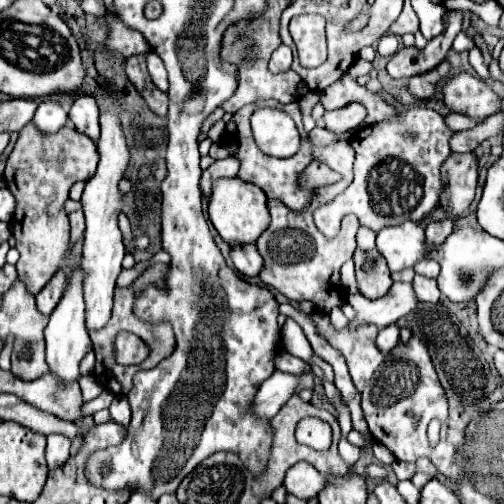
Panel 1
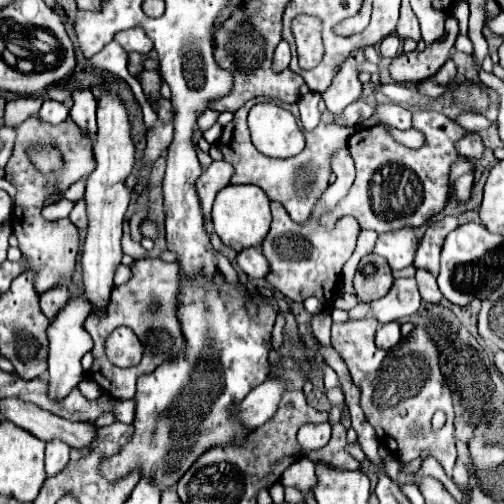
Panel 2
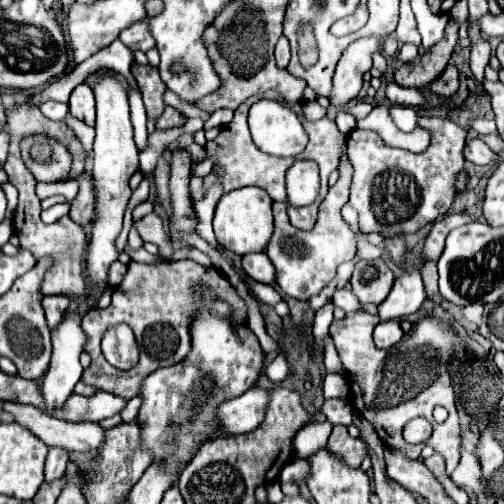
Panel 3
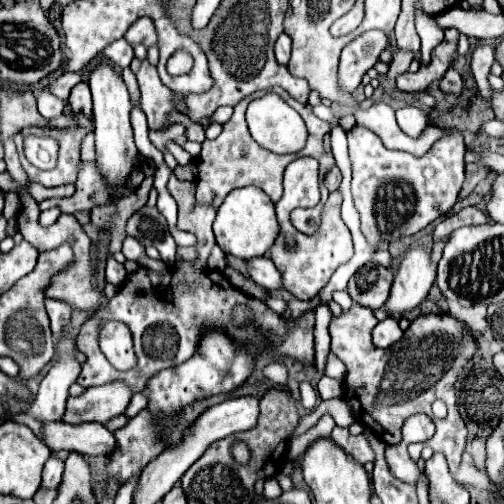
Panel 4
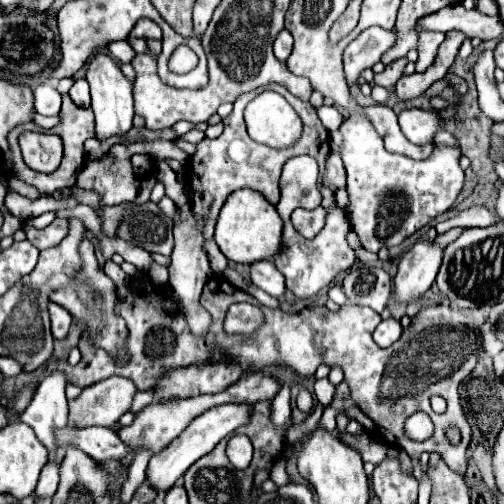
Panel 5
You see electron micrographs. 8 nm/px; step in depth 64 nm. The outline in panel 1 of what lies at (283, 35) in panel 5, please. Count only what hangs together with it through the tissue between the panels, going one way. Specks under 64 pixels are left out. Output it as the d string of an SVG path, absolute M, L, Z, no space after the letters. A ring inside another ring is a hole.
M280 44L274 54L272 54L272 60L270 60L270 70L272 72L286 72L292 64L292 52L286 44Z

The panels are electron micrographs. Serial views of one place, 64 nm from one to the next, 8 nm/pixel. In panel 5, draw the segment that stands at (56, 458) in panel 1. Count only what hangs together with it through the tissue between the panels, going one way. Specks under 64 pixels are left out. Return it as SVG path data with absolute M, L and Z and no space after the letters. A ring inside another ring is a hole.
M48 462L42 468L38 486L34 490L34 498L52 498L54 492L56 492L56 488L58 488L58 464Z

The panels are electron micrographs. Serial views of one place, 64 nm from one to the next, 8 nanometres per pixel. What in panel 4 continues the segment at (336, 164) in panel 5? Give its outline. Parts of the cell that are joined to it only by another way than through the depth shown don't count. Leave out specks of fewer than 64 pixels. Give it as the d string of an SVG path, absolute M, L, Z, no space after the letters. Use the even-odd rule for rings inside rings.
M334 164L334 166L328 170L328 174L324 176L324 184L326 184L326 188L328 188L330 192L334 192L334 190L340 186L340 182L342 182L342 172L340 172L340 168Z

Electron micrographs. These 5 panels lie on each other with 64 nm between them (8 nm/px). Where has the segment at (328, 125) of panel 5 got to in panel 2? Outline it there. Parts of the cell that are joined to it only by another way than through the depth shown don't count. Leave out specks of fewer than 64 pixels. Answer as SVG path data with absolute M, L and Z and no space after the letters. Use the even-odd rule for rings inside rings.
M308 92L306 96L302 96L302 98L298 100L300 120L302 120L302 126L304 126L306 130L312 130L312 128L320 122L318 102L320 102L320 94L314 94L314 92Z

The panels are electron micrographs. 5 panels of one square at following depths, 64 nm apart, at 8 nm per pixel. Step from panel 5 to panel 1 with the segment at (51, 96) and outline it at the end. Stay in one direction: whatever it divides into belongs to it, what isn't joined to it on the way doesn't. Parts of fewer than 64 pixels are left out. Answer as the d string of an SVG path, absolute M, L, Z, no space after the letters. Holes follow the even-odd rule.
M46 100L46 102L40 102L32 122L36 124L38 130L50 134L50 132L58 132L68 120L68 114L62 110L62 106L58 102L52 102L52 100Z

